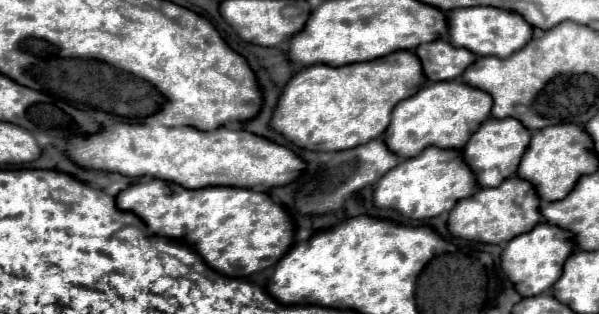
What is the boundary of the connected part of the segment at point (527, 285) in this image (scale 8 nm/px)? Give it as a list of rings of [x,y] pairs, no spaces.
[[[540,222],[536,228],[532,228],[532,232],[524,232],[520,236],[514,236],[506,248],[502,250],[502,272],[506,274],[506,278],[514,284],[516,292],[522,298],[530,298],[530,296],[538,296],[538,294],[546,294],[552,284],[560,278],[560,268],[564,264],[564,260],[568,258],[568,254],[574,248],[574,240],[568,232]]]

